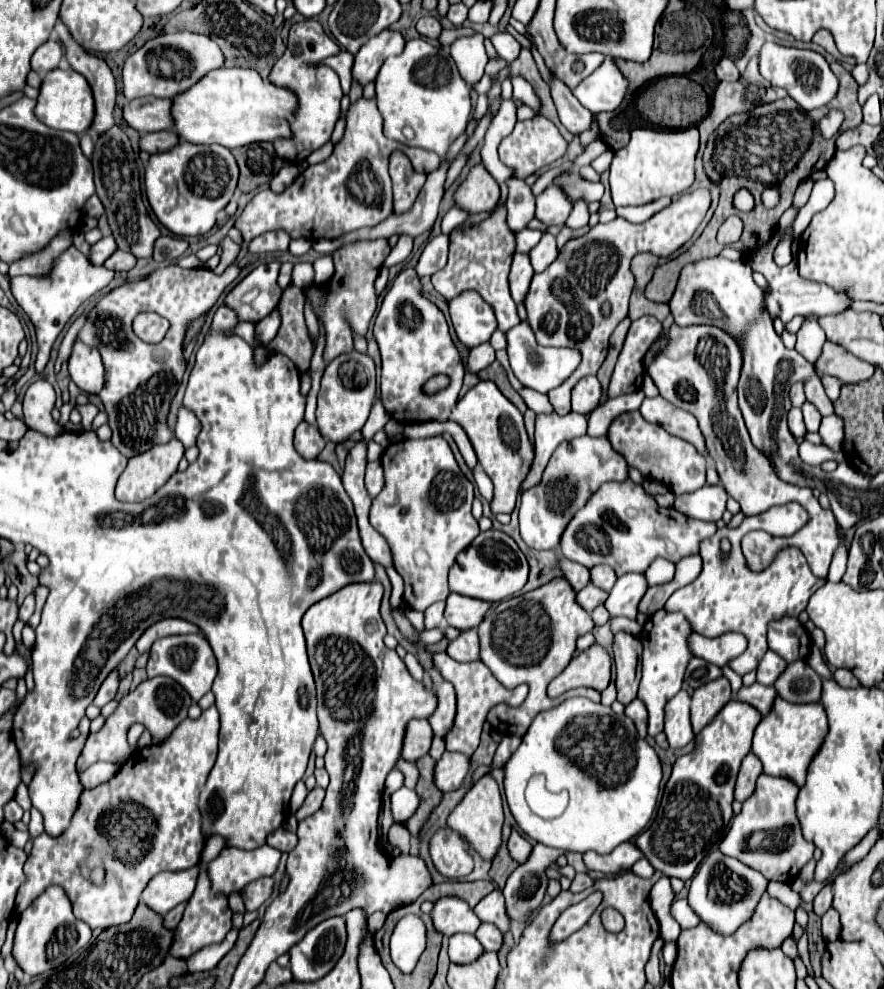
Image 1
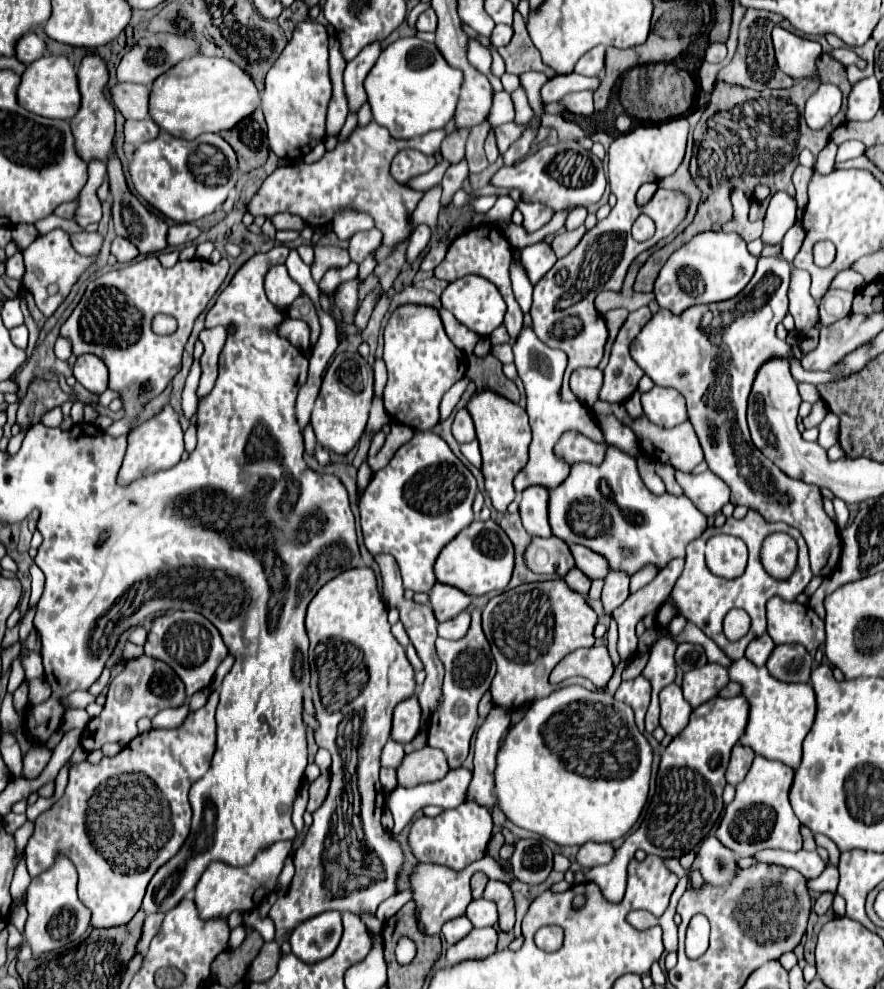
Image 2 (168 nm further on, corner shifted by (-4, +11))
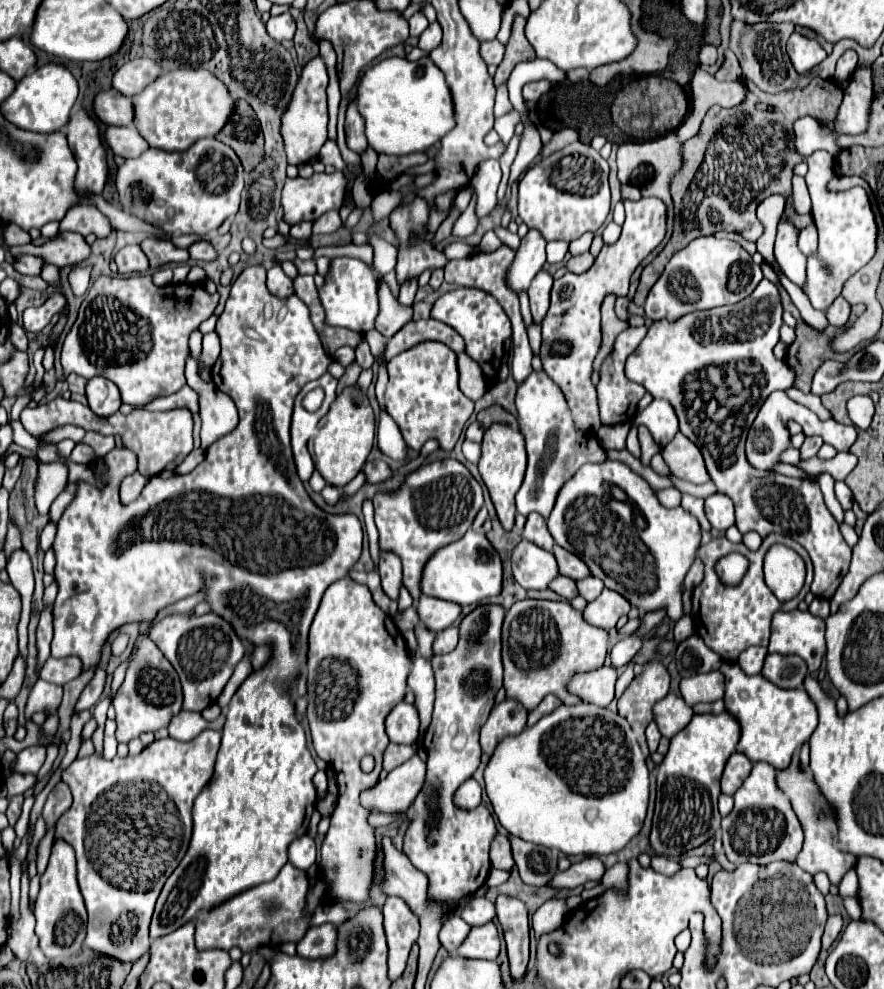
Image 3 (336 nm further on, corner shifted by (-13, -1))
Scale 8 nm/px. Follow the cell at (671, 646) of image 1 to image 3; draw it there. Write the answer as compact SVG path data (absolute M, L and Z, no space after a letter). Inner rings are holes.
M650 722L648 728L646 728L646 740L648 740L650 752L656 752L658 742L660 742L660 730L658 730L658 726L654 722Z

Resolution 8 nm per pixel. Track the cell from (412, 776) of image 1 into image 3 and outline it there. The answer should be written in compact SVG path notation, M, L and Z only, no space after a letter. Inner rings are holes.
M388 744L386 752L384 752L384 770L390 772L396 766L404 764L408 758L412 758L416 752L412 746L404 746L404 744Z

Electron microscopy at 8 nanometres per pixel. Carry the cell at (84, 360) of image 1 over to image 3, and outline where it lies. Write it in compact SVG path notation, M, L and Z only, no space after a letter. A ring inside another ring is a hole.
M92 378L88 380L86 386L86 398L88 398L88 406L90 410L100 416L100 418L108 418L114 412L118 412L120 408L120 392L114 386L114 382L106 380L106 378Z

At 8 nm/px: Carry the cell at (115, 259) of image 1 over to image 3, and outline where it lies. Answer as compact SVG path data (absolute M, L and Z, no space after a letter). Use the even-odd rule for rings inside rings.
M126 246L120 252L116 252L114 262L118 266L120 274L130 274L130 272L148 272L148 258L142 252L140 246Z

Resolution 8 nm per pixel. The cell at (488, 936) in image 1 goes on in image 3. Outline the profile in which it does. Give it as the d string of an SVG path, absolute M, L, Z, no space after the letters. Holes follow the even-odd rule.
M474 898L466 904L466 908L460 910L460 918L464 922L468 922L470 926L482 926L482 924L496 918L494 904L488 902L486 898Z

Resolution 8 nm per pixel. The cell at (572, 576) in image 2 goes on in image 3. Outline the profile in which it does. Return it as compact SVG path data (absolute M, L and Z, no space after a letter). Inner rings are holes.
M558 576L558 578L554 578L554 580L548 584L548 588L550 588L552 592L560 594L560 596L562 596L562 598L566 598L566 600L570 600L570 598L578 596L576 584L574 584L570 578L566 578L566 576Z

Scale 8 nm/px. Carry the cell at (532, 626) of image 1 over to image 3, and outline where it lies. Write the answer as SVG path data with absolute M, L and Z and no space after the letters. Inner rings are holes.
M522 600L516 602L508 612L502 626L502 662L504 662L504 688L508 698L522 702L526 710L534 710L546 694L556 694L564 704L574 704L574 696L568 694L566 686L574 674L600 668L608 650L608 632L586 624L578 610L568 602L550 600Z

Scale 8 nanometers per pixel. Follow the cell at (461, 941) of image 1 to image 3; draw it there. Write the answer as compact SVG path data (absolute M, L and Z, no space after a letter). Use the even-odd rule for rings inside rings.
M458 914L446 918L442 922L442 928L440 928L440 944L450 952L454 954L456 948L462 944L462 938L466 938L466 932L470 932L470 926L466 922L462 922L462 918Z

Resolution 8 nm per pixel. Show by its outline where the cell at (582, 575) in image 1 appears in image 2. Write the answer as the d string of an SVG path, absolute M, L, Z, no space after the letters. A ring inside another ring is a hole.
M533 538L531 546L525 554L527 566L537 574L555 574L565 576L569 570L575 568L573 552L569 550L569 544L565 544L561 538Z

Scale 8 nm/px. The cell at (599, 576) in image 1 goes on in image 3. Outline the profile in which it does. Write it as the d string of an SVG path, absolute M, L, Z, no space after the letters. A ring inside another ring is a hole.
M554 544L552 554L554 554L554 558L556 558L558 572L560 572L562 576L568 576L568 578L572 578L572 580L580 580L580 578L590 576L590 570L586 570L586 564L584 564L578 556L570 554L568 550L564 550L564 548L560 548L560 546Z

